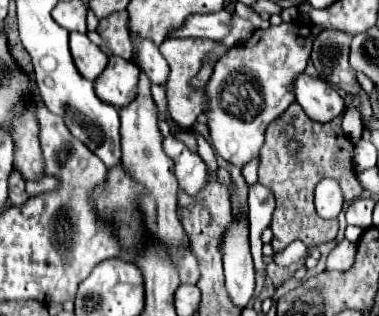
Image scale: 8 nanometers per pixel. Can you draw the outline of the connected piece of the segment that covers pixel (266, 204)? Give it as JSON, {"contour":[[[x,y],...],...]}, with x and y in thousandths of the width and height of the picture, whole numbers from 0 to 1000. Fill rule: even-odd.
{"contour":[[[675,579],[654,611],[654,655],[660,655],[660,674],[654,674],[654,693],[660,693],[660,788],[665,788],[665,813],[670,813],[670,851],[675,851],[681,870],[702,877],[702,832],[697,832],[697,813],[691,813],[686,737],[691,737],[691,725],[702,725],[712,712],[718,668],[723,668],[723,623],[718,623],[712,598]]]}

